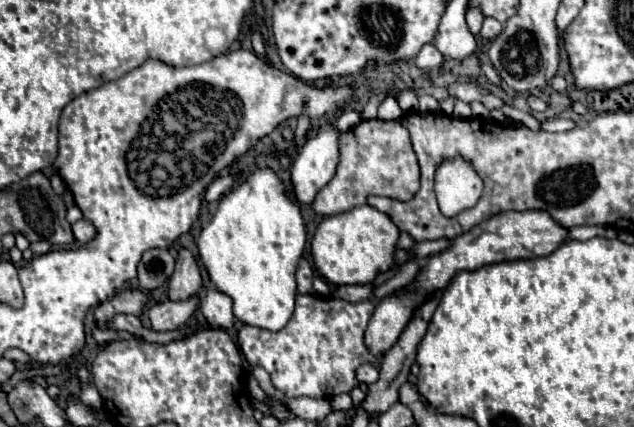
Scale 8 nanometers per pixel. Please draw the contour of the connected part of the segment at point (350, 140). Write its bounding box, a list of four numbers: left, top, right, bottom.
[318,120,420,216]

